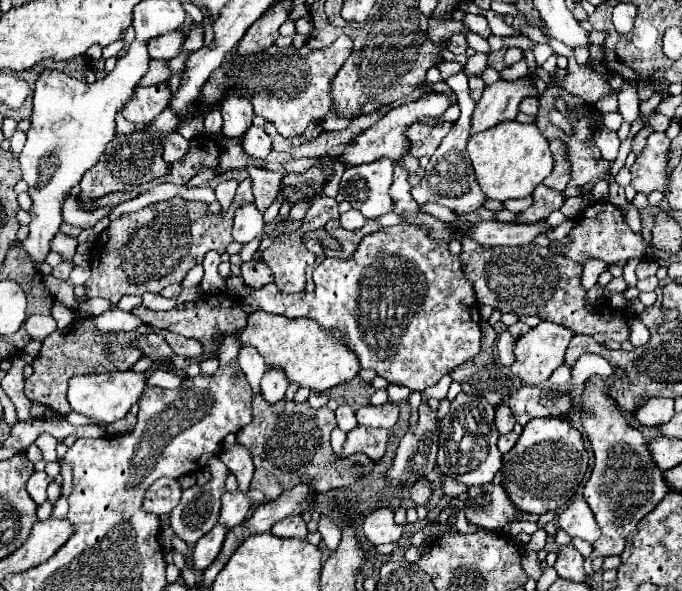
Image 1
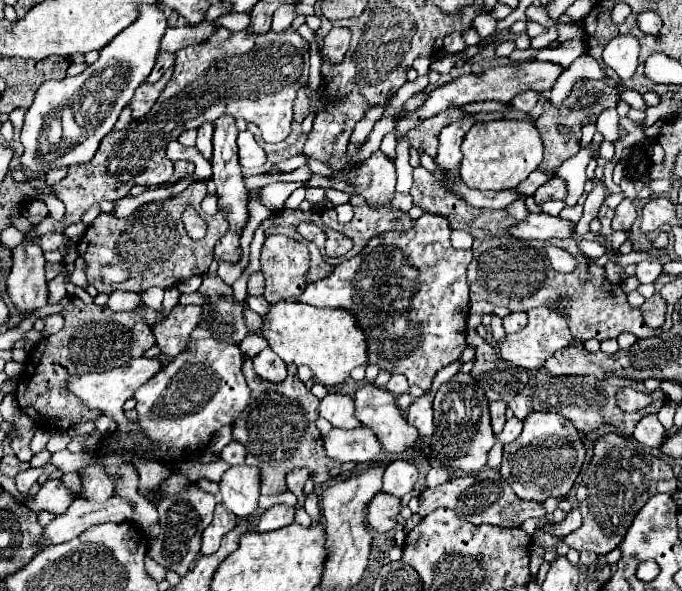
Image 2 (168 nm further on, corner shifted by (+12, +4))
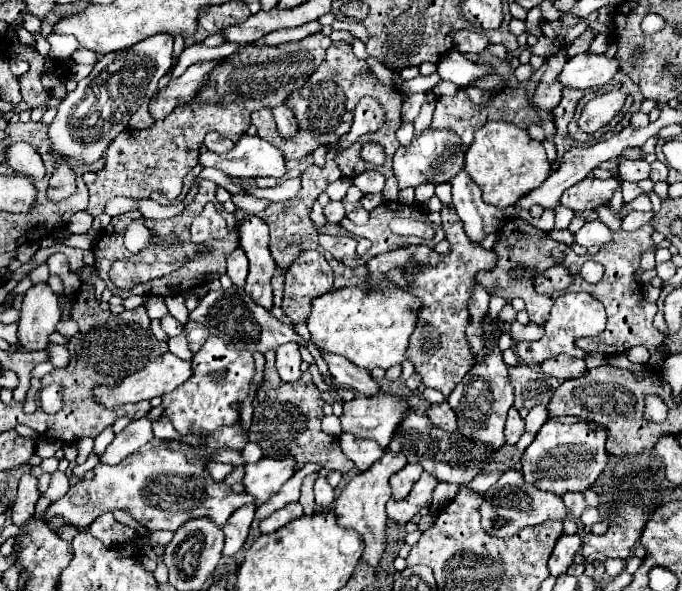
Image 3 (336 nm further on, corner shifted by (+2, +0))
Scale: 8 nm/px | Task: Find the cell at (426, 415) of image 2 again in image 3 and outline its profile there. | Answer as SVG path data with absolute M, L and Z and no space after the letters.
M446 402L438 404L438 406L430 406L428 418L447 432L454 432L458 426L458 416Z

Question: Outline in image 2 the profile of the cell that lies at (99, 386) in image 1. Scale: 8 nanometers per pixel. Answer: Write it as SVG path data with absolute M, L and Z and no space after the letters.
M136 358L120 368L112 368L108 372L102 372L102 374L70 374L66 378L66 388L76 396L80 398L82 404L86 404L88 408L94 408L94 410L100 410L104 416L116 420L118 424L122 424L126 420L124 416L124 410L122 410L122 404L132 398L132 392L142 386L148 378L152 378L152 374L156 374L156 370L160 370L160 360L148 360L148 358Z

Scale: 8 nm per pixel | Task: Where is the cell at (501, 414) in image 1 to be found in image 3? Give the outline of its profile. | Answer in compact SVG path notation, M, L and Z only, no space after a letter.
M510 408L508 420L506 420L506 428L504 428L506 444L516 444L522 434L524 434L524 420L520 418L520 414L518 414L516 408Z

